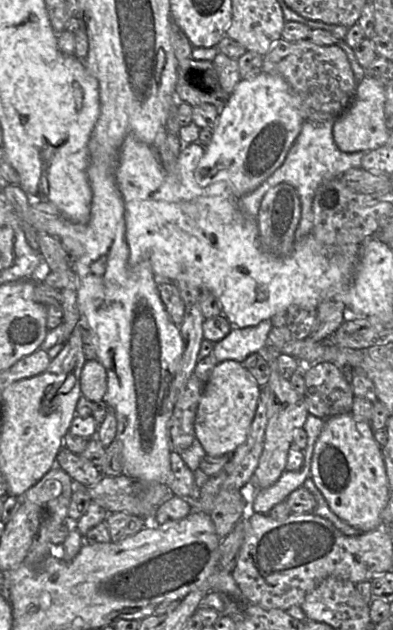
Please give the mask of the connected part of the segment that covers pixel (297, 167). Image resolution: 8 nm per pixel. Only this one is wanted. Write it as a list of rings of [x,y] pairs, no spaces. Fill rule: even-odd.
[[[335,120],[305,121],[302,129],[291,146],[283,164],[254,191],[238,198],[238,204],[243,213],[251,218],[257,218],[261,201],[266,192],[279,183],[293,186],[301,202],[301,219],[296,230],[296,241],[311,234],[313,231],[312,203],[316,190],[320,185],[334,178],[339,178],[349,169],[361,167],[361,159],[368,151],[347,153],[341,151],[333,139]]]

